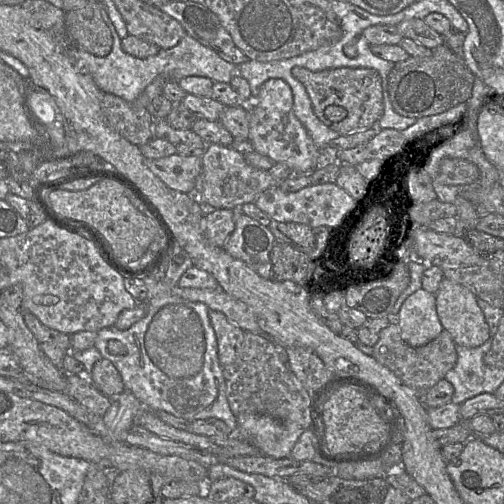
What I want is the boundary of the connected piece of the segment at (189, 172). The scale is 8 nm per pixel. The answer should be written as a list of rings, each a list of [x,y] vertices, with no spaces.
[[[174,154],[160,159],[145,160],[147,167],[169,188],[193,195],[202,171],[202,158]]]

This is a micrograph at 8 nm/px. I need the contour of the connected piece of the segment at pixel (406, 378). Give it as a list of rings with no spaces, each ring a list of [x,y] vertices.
[[[396,322],[380,332],[377,343],[373,346],[373,355],[380,364],[391,370],[404,385],[422,398],[425,394],[451,370],[457,362],[456,344],[448,331],[444,330],[433,341],[421,347],[406,344],[400,334]]]

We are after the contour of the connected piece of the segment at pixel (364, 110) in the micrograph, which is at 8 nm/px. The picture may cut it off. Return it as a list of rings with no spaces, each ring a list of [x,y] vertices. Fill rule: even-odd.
[[[294,67],[292,76],[305,87],[316,117],[331,130],[340,135],[346,135],[376,127],[384,109],[381,78],[376,70],[371,68],[336,68],[312,72],[306,68]],[[329,105],[343,107],[347,111],[346,118],[340,122],[328,120],[324,115],[324,110]]]

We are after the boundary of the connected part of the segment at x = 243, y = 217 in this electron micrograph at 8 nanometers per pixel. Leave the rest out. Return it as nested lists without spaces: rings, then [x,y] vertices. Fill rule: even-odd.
[[[236,211],[234,231],[222,248],[232,257],[246,263],[259,276],[272,279],[270,251],[275,239],[268,227],[241,211]]]

